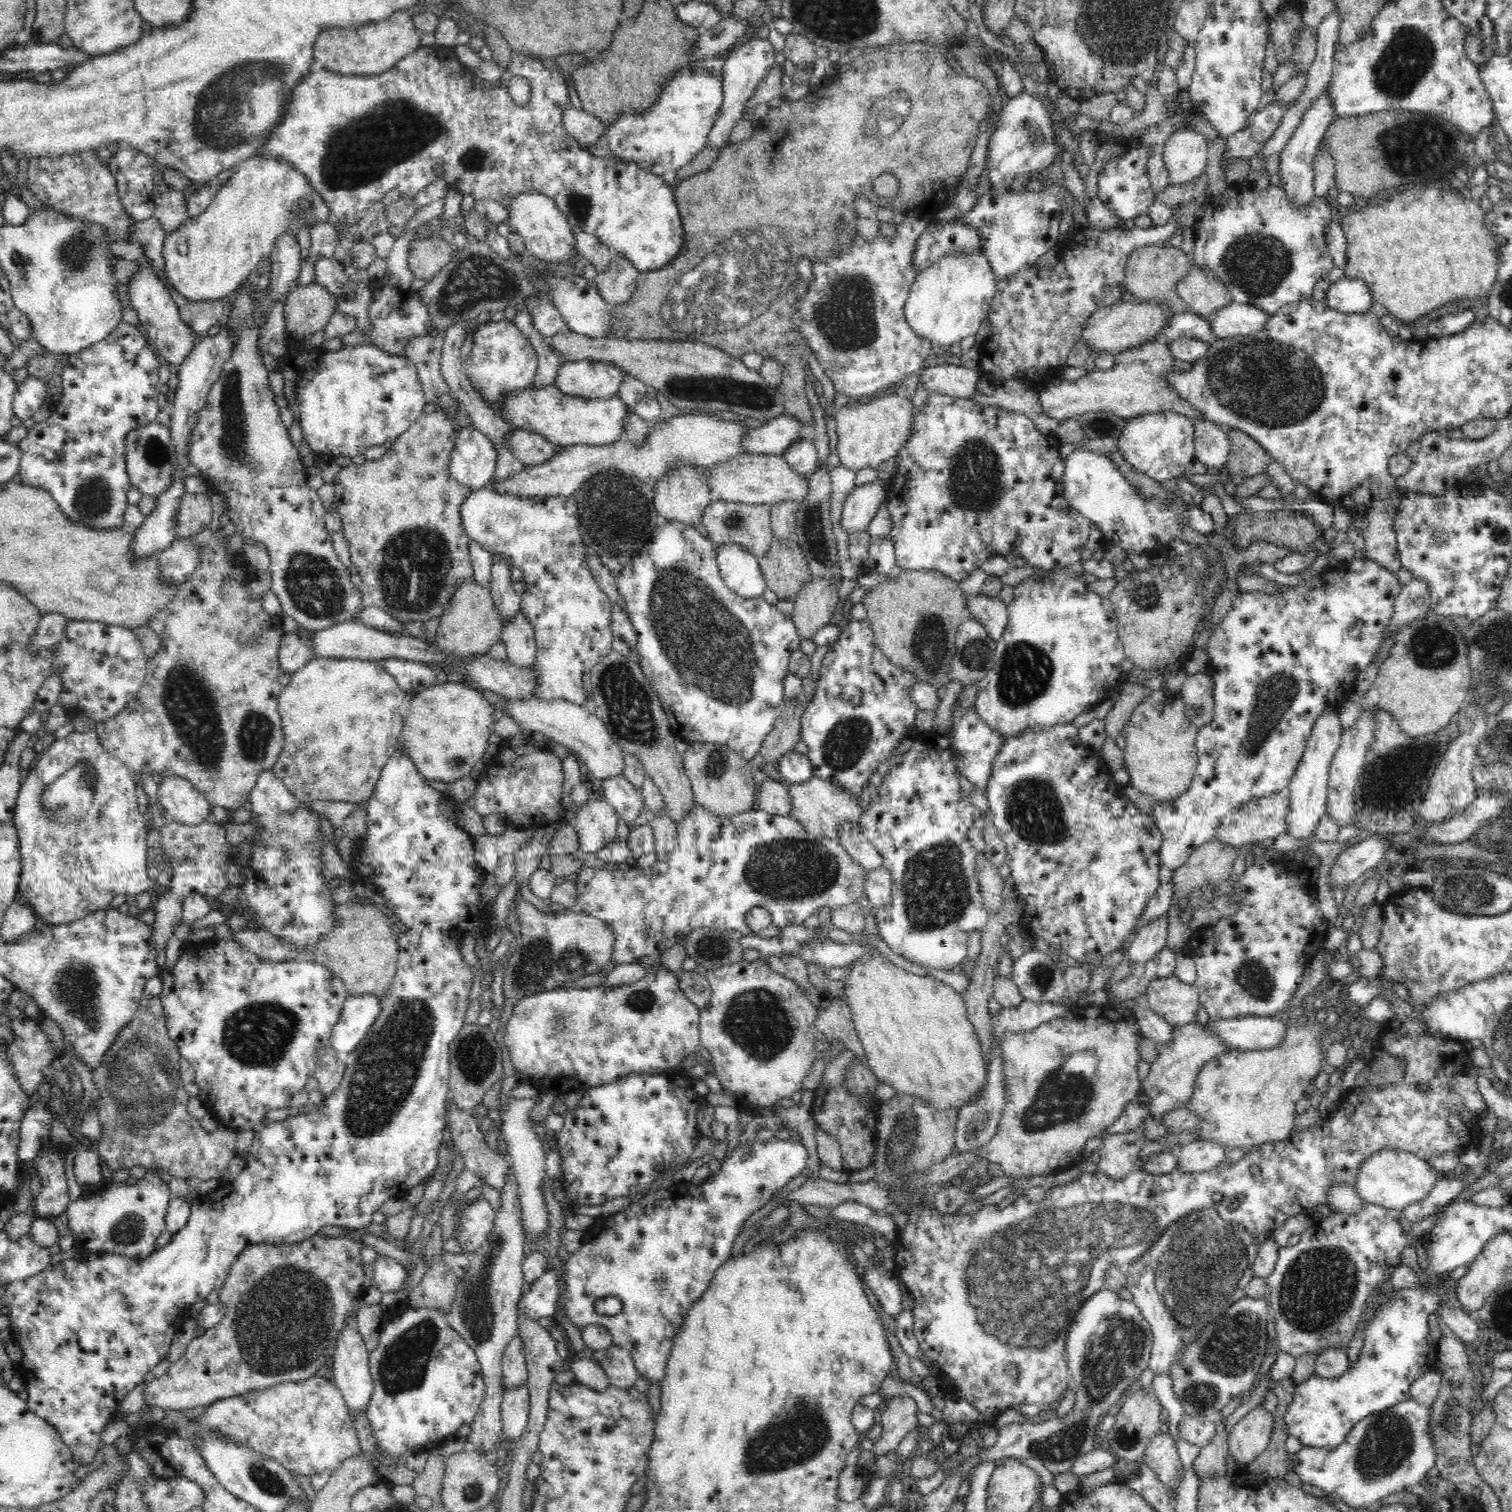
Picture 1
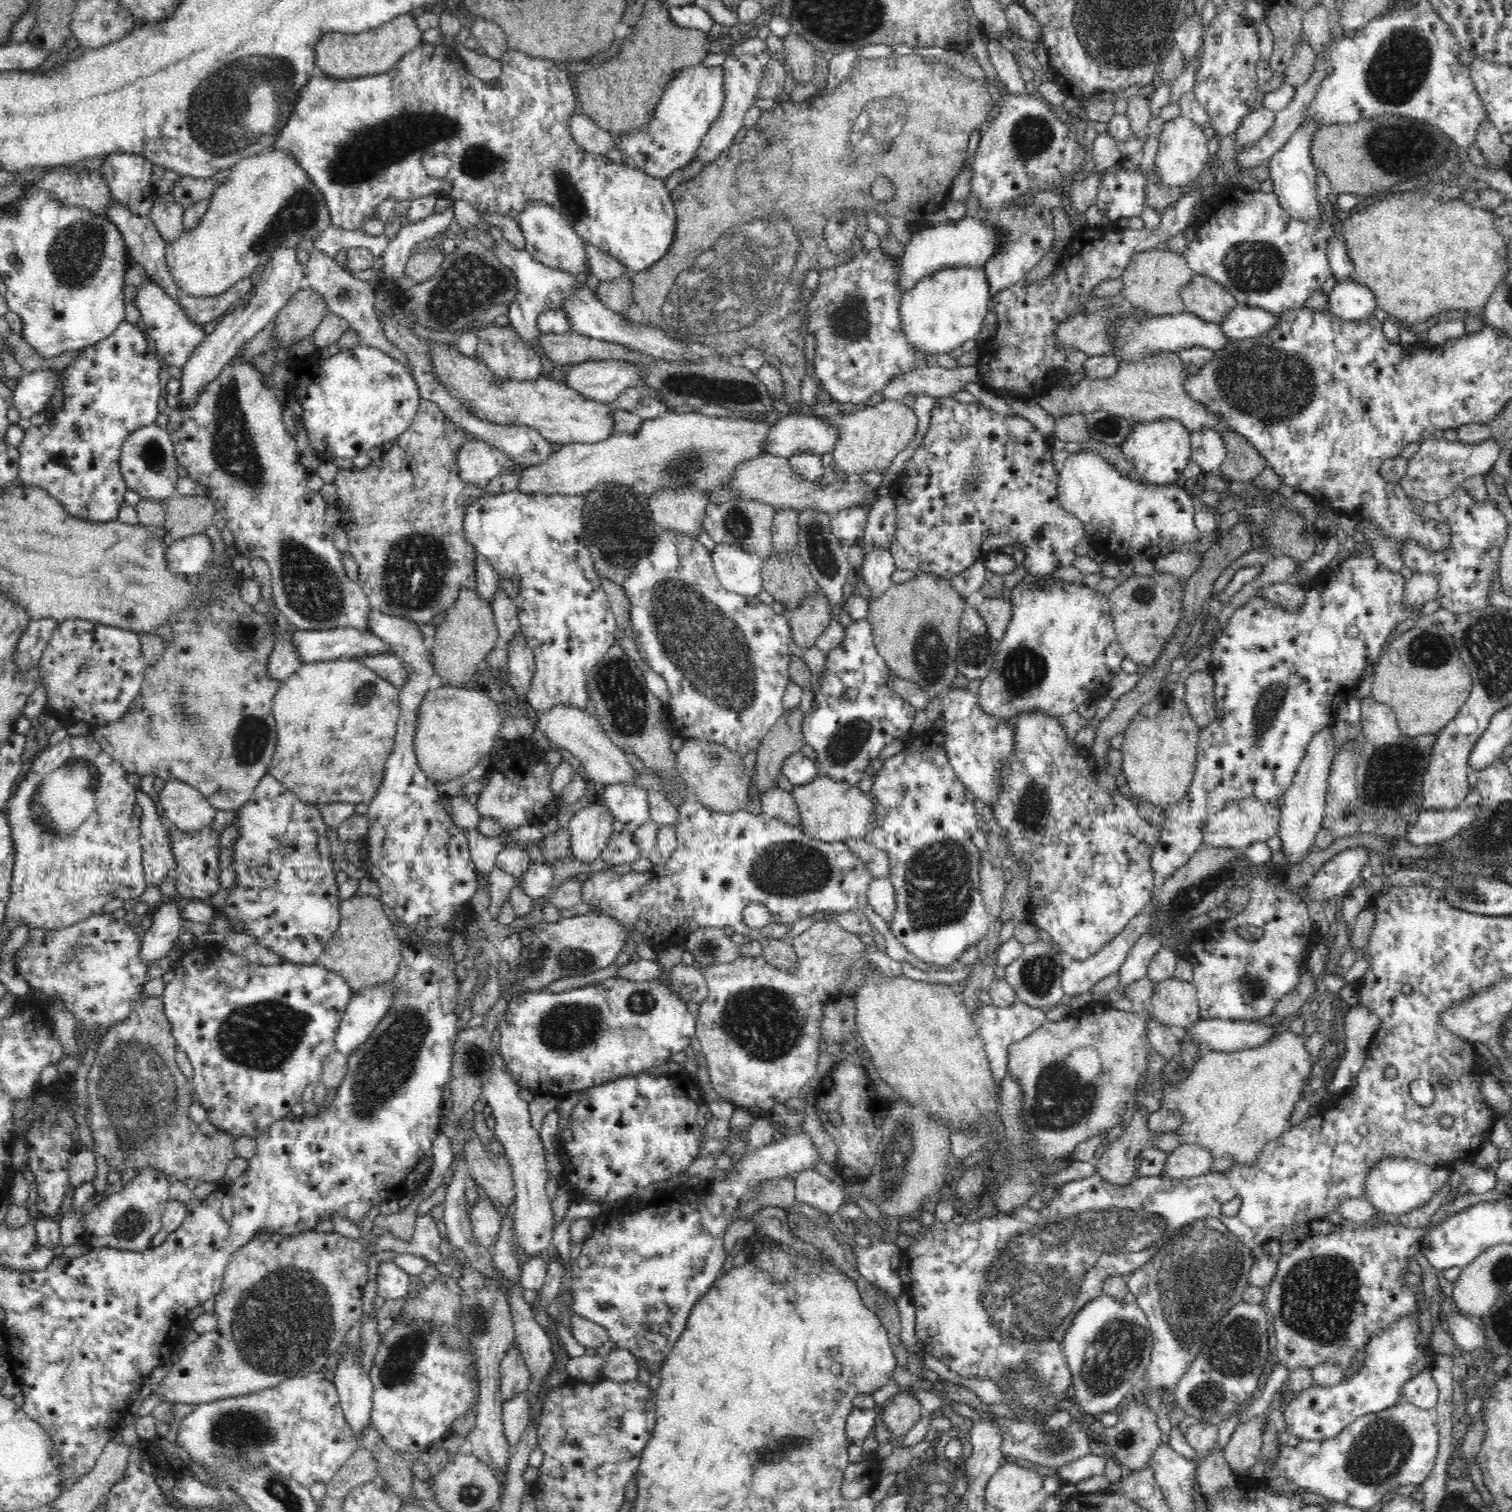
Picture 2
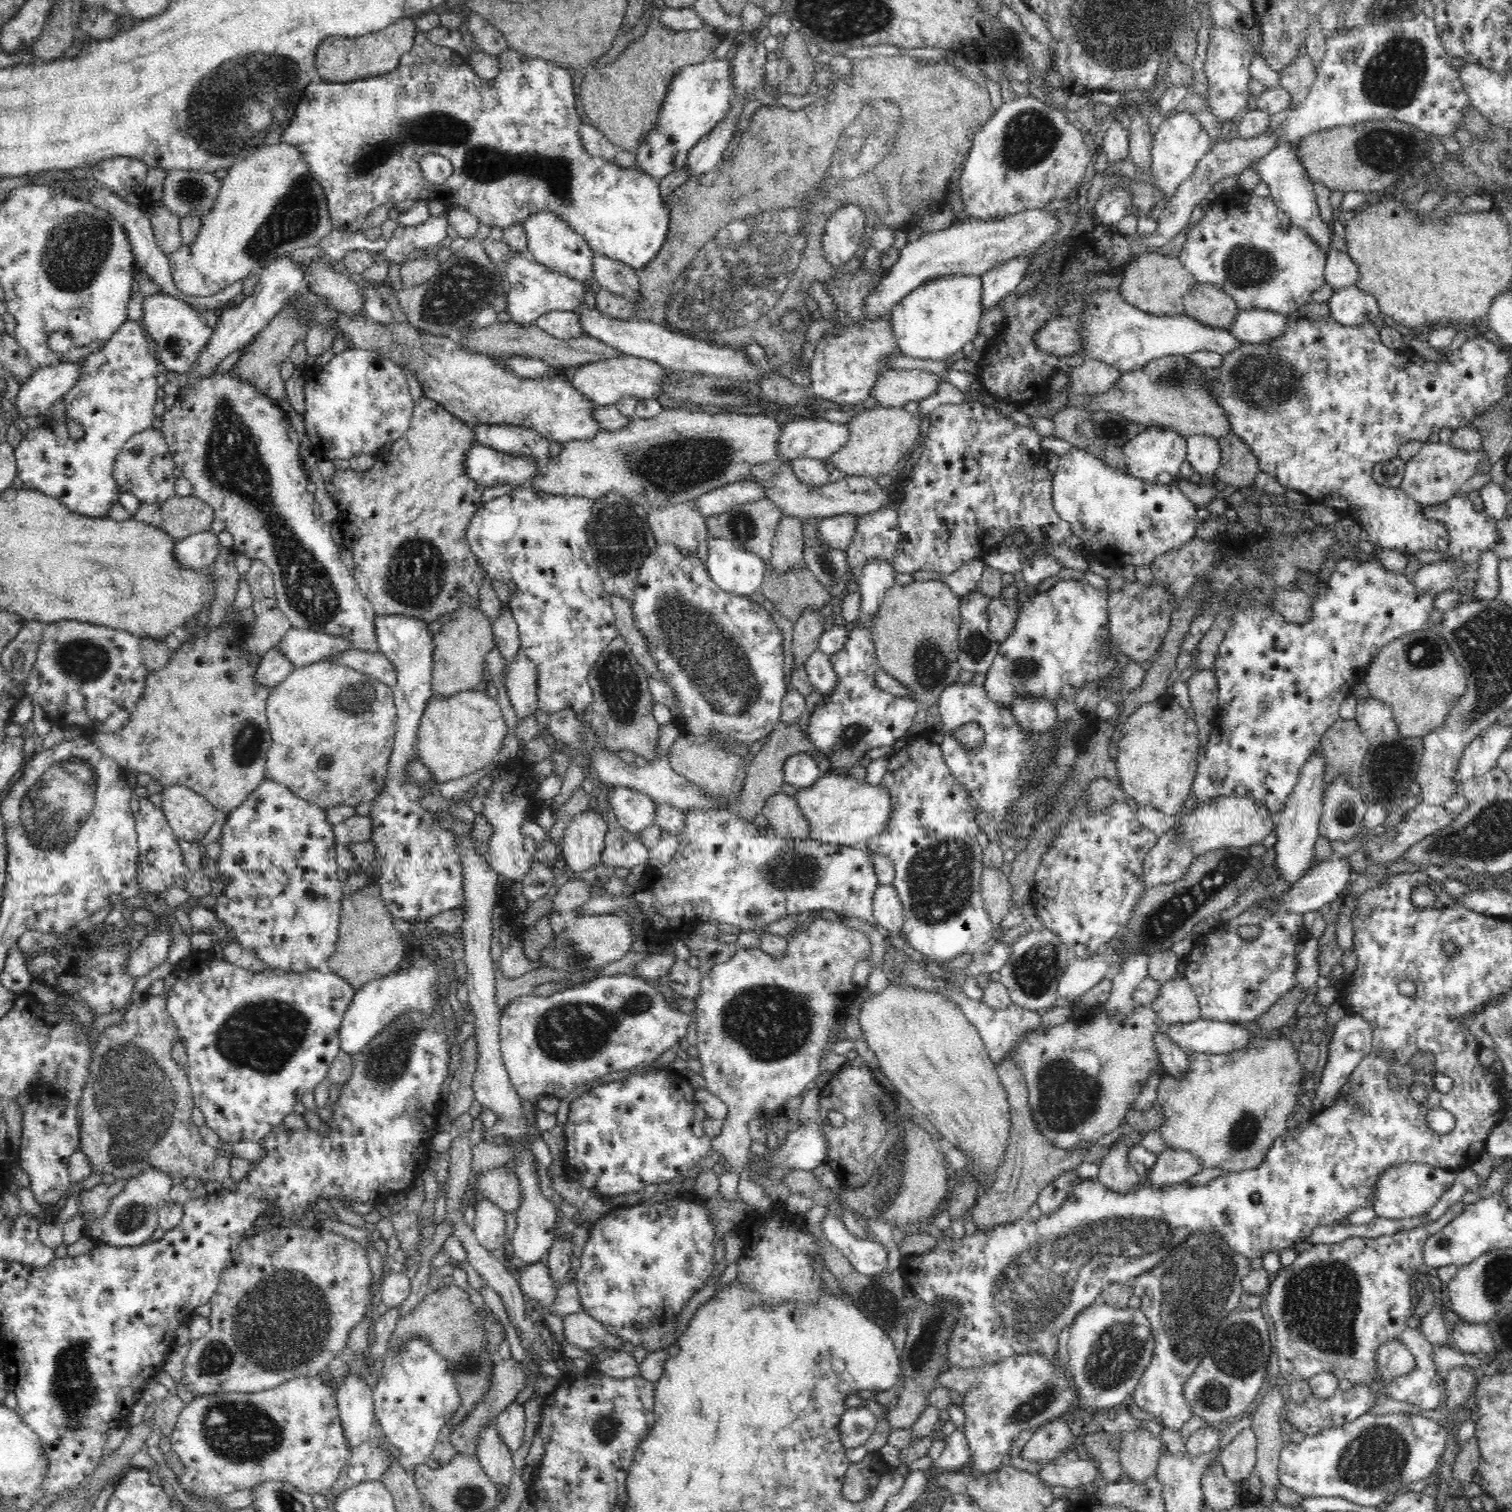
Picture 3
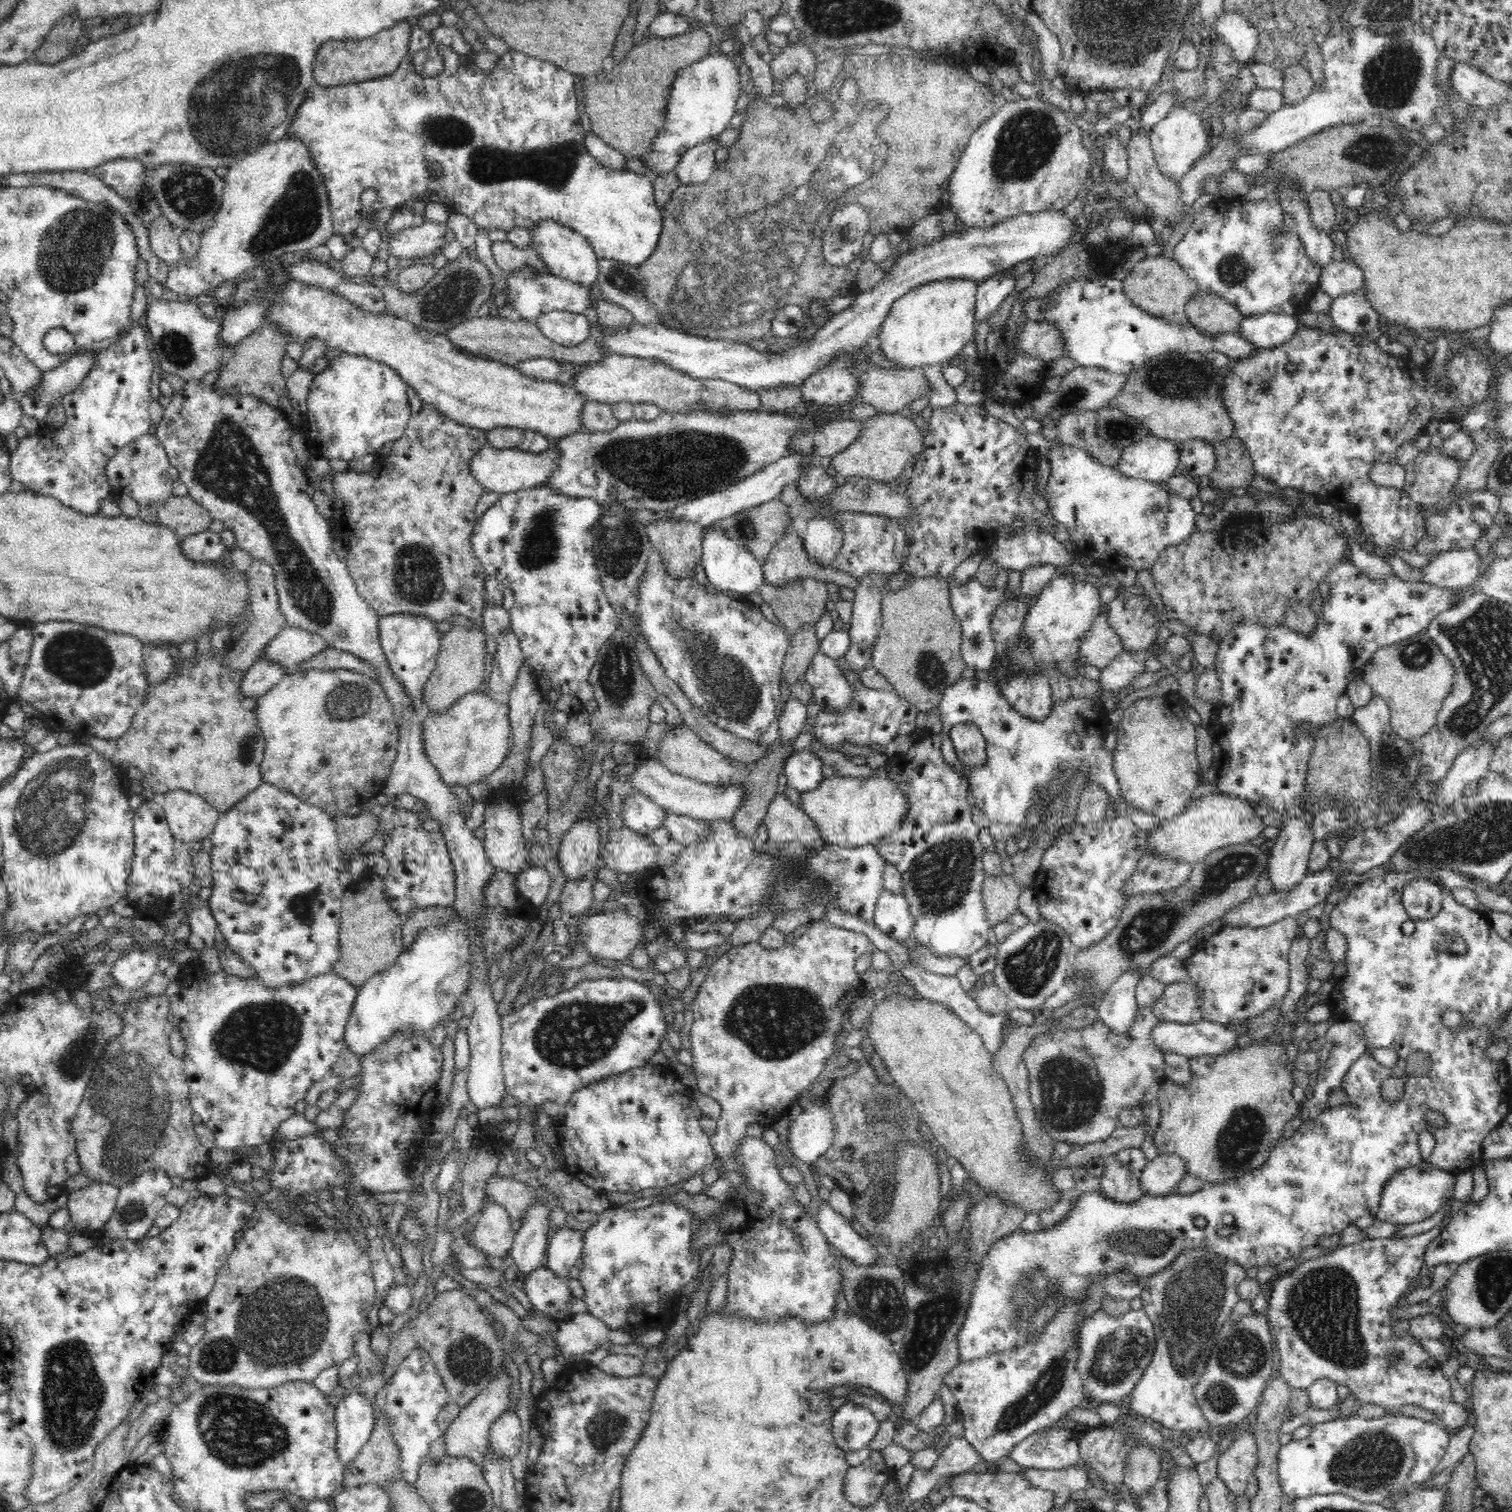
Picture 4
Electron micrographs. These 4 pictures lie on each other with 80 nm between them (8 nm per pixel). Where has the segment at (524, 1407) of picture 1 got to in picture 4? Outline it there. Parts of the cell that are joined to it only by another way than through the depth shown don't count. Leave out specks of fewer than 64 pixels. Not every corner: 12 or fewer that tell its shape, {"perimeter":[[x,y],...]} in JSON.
{"perimeter":[[511,1407],[492,1424],[489,1450],[511,1460],[520,1450],[520,1418]]}

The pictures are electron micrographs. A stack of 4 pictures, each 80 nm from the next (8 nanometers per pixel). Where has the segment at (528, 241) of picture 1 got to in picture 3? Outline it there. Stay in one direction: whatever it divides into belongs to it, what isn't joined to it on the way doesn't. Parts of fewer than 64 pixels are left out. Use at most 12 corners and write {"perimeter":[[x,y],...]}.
{"perimeter":[[548,211],[524,222],[536,262],[588,285],[594,252]]}

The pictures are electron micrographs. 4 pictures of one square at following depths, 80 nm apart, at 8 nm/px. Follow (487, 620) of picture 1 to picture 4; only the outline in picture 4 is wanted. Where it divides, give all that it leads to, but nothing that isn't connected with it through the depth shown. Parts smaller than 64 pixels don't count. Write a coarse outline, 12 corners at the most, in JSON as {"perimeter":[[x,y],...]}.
{"perimeter":[[483,627],[441,634],[424,684],[430,713],[484,689]]}

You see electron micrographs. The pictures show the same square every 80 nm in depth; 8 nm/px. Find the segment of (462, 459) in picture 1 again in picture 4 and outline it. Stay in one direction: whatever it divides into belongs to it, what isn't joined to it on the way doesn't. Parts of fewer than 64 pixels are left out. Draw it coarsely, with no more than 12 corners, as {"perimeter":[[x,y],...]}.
{"perimeter":[[496,449],[472,458],[485,492],[508,494],[544,485],[561,453]]}

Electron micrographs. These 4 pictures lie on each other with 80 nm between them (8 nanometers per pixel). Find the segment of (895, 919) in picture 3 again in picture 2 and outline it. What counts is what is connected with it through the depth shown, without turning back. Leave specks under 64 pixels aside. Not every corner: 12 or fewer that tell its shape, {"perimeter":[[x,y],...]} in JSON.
{"perimeter":[[888,876],[872,878],[867,901],[888,925],[896,914],[896,891]]}

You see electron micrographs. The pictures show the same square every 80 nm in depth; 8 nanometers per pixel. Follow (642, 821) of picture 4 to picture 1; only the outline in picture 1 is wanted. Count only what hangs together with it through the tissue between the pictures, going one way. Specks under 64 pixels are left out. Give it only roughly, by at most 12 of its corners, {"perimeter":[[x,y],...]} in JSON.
{"perimeter":[[627,775],[602,781],[602,794],[626,824],[644,808]]}

